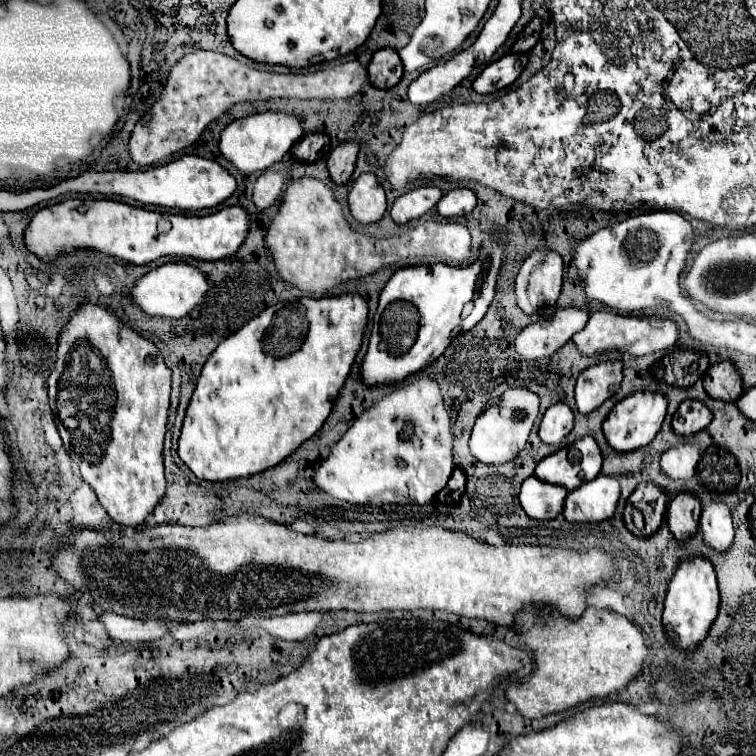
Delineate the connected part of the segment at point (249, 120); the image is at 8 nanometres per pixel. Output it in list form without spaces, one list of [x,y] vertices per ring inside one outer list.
[[[261,112],[261,114],[251,114],[251,116],[231,122],[221,132],[219,150],[243,174],[253,174],[257,170],[265,170],[271,164],[279,162],[283,158],[283,154],[287,150],[291,150],[293,142],[297,142],[303,134],[305,134],[303,124],[297,116],[285,114],[285,112]]]

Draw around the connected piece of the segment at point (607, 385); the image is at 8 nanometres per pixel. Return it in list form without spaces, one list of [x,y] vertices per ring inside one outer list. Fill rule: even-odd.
[[[601,362],[583,370],[577,378],[575,400],[581,414],[589,414],[599,408],[607,398],[611,398],[623,380],[621,362]]]

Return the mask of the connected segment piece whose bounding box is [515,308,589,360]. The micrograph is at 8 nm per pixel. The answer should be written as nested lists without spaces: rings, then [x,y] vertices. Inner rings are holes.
[[[559,308],[555,314],[531,322],[515,338],[515,350],[527,360],[539,360],[557,352],[575,332],[583,330],[589,312],[581,308]]]

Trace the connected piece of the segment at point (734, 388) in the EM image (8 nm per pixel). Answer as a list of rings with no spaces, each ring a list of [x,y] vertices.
[[[721,360],[709,366],[703,376],[703,386],[709,396],[727,402],[735,402],[743,394],[743,382],[735,366],[731,366],[731,360]]]

